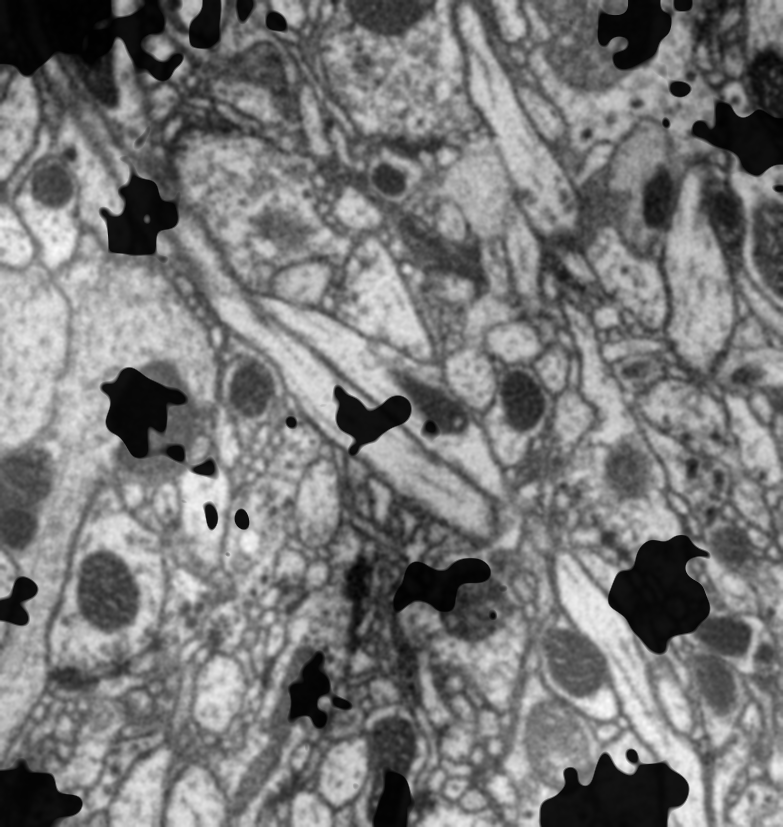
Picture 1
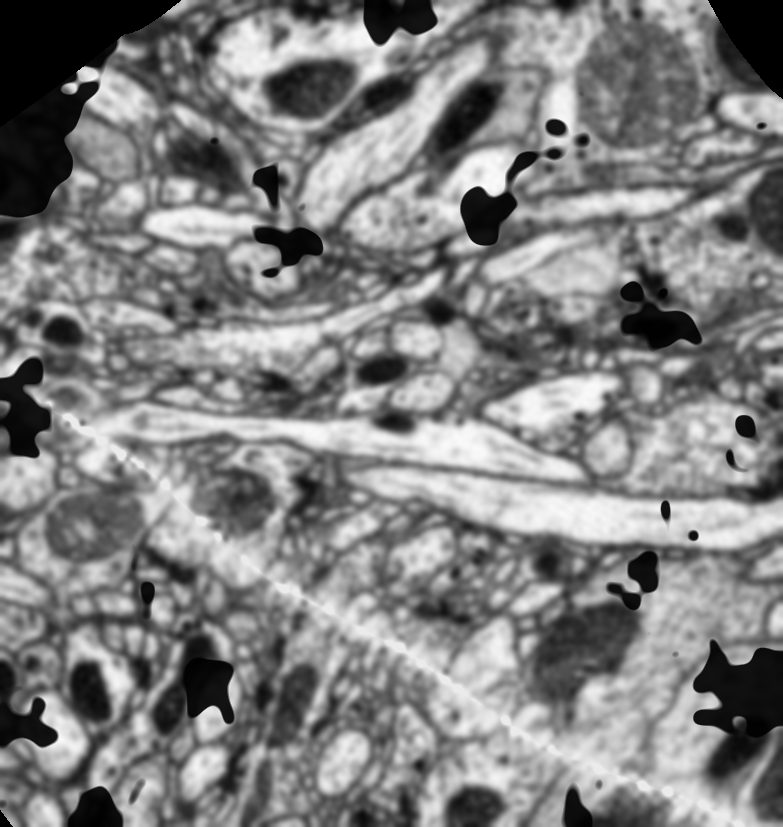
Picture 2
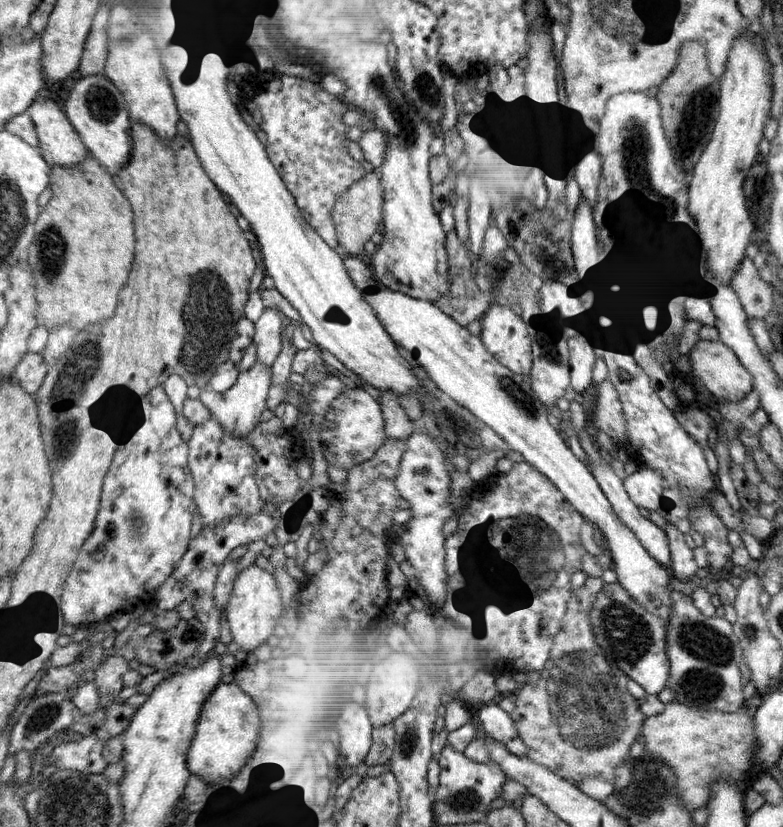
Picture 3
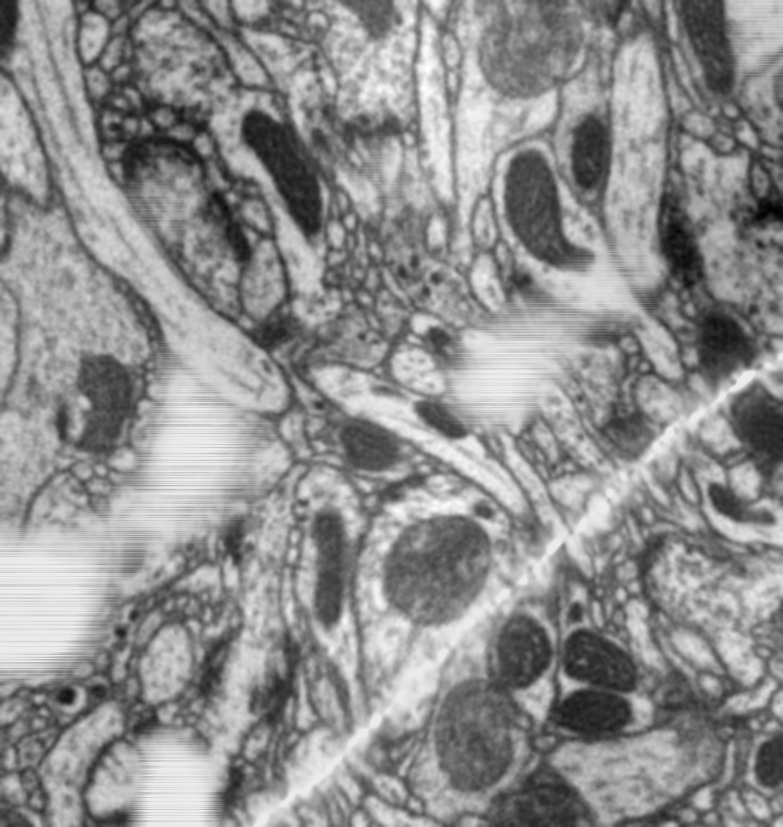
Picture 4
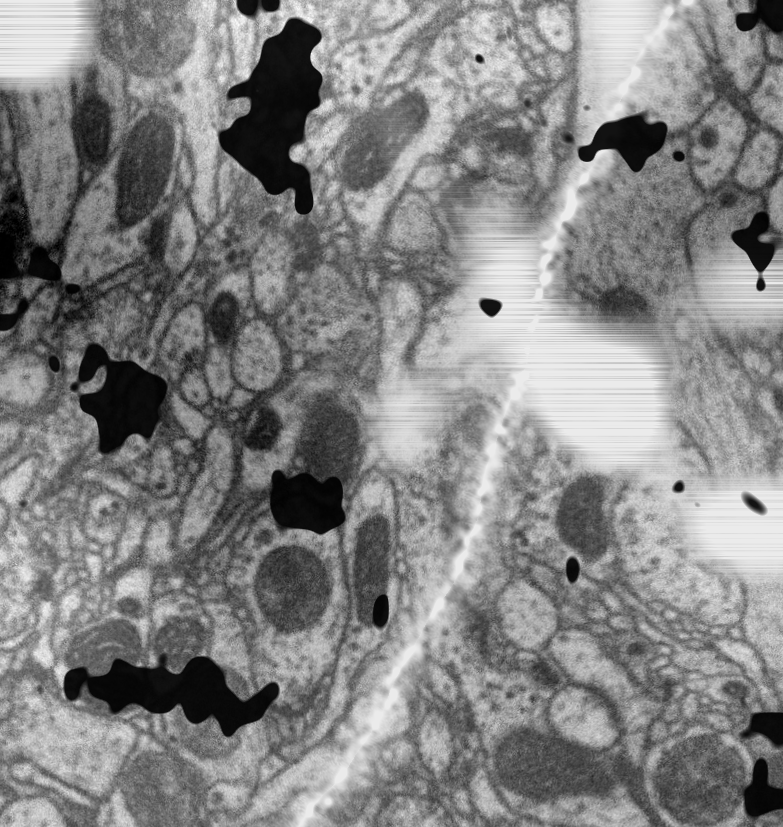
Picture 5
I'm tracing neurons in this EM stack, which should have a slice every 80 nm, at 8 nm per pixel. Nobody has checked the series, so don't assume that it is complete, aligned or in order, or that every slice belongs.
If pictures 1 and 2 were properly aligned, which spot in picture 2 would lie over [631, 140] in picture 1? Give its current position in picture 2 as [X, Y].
[526, 110]

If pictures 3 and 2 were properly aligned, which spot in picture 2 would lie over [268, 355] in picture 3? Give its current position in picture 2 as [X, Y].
[526, 593]

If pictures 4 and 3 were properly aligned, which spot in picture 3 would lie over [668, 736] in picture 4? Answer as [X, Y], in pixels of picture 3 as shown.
[759, 713]

